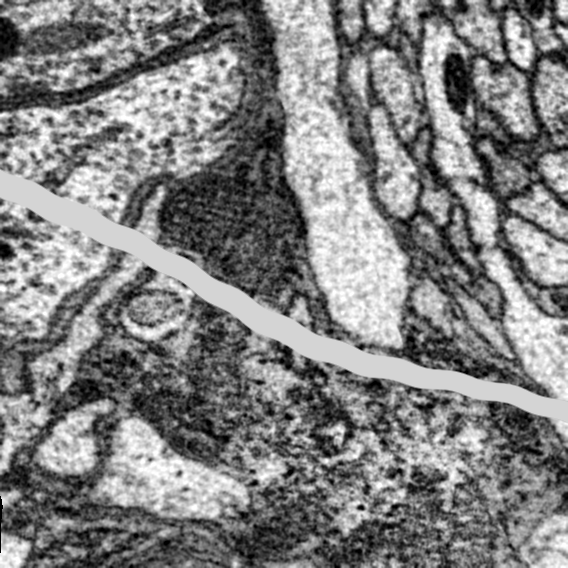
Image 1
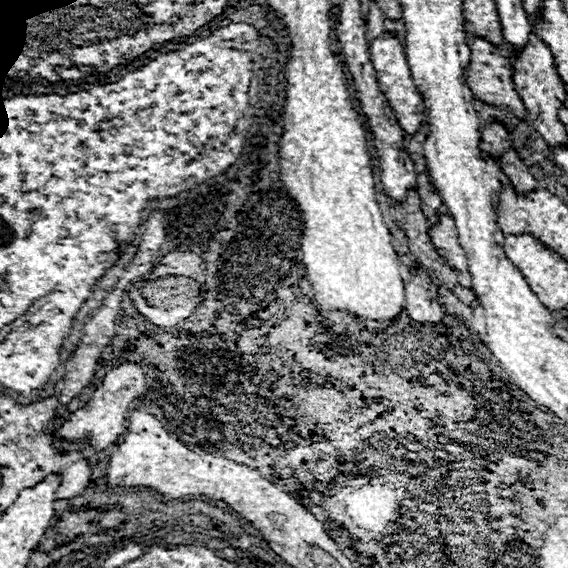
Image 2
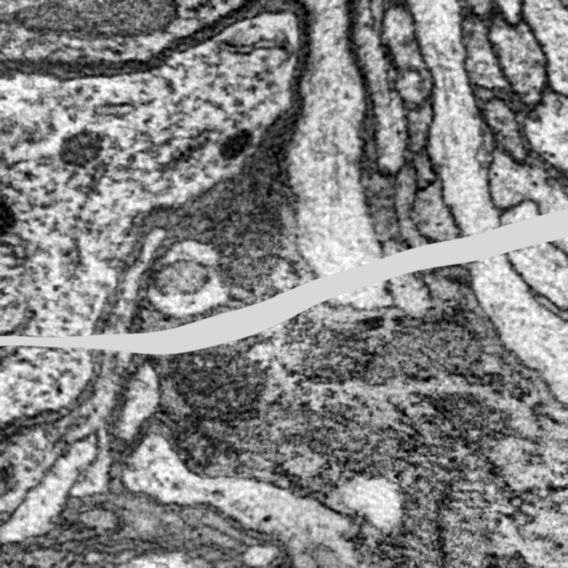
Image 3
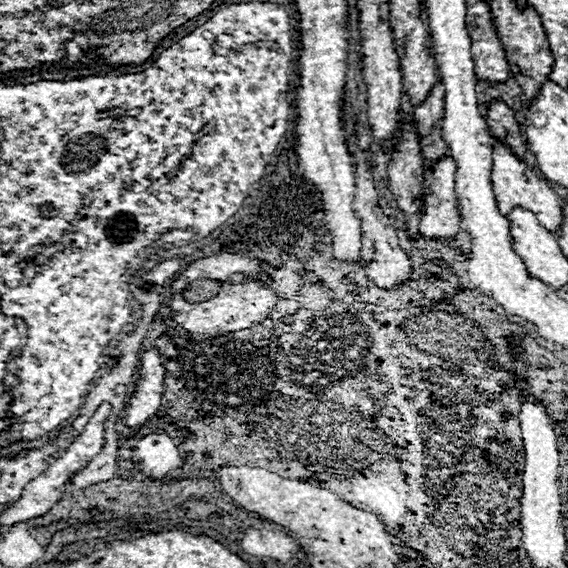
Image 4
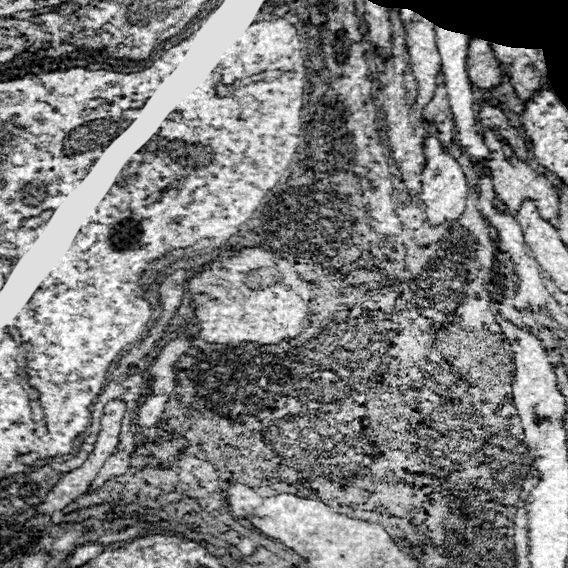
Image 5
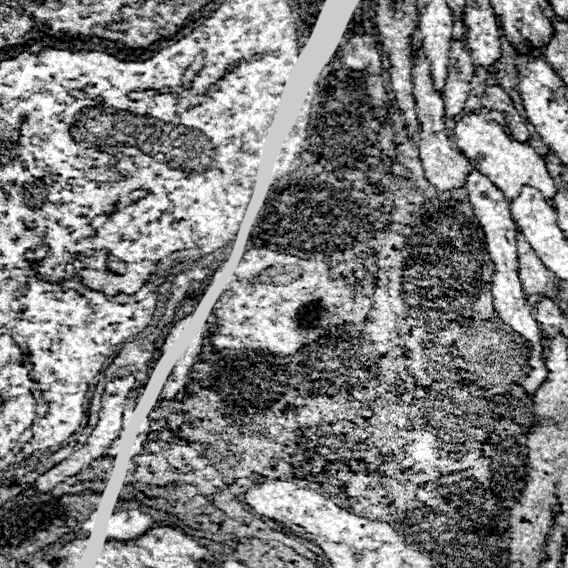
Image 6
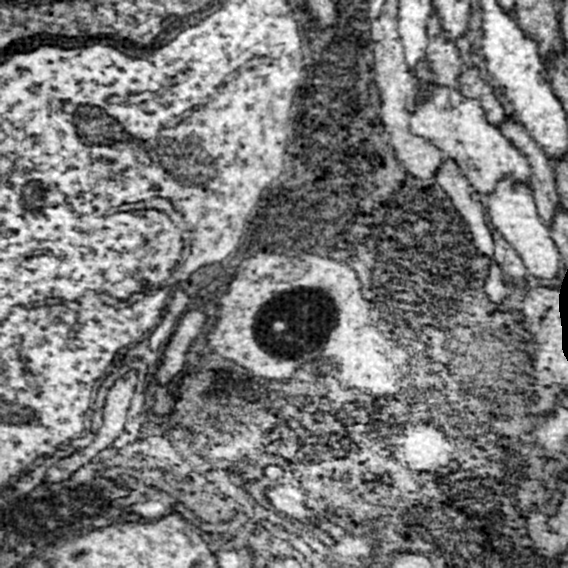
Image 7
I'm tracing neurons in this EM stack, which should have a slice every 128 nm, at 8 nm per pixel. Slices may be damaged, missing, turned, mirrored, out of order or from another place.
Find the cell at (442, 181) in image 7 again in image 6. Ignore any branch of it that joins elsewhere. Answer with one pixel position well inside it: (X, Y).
(489, 205)

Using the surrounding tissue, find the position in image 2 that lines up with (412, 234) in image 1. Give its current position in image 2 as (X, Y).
(416, 251)

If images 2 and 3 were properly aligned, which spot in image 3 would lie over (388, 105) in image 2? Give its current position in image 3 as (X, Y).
(392, 101)

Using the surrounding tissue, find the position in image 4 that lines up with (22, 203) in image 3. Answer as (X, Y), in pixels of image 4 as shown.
(20, 212)

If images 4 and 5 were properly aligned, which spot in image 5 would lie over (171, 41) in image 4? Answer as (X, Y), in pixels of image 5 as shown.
(166, 48)

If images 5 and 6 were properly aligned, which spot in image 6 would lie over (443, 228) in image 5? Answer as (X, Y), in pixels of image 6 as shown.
(444, 225)

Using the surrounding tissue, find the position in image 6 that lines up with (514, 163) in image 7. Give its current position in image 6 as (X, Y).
(531, 162)

